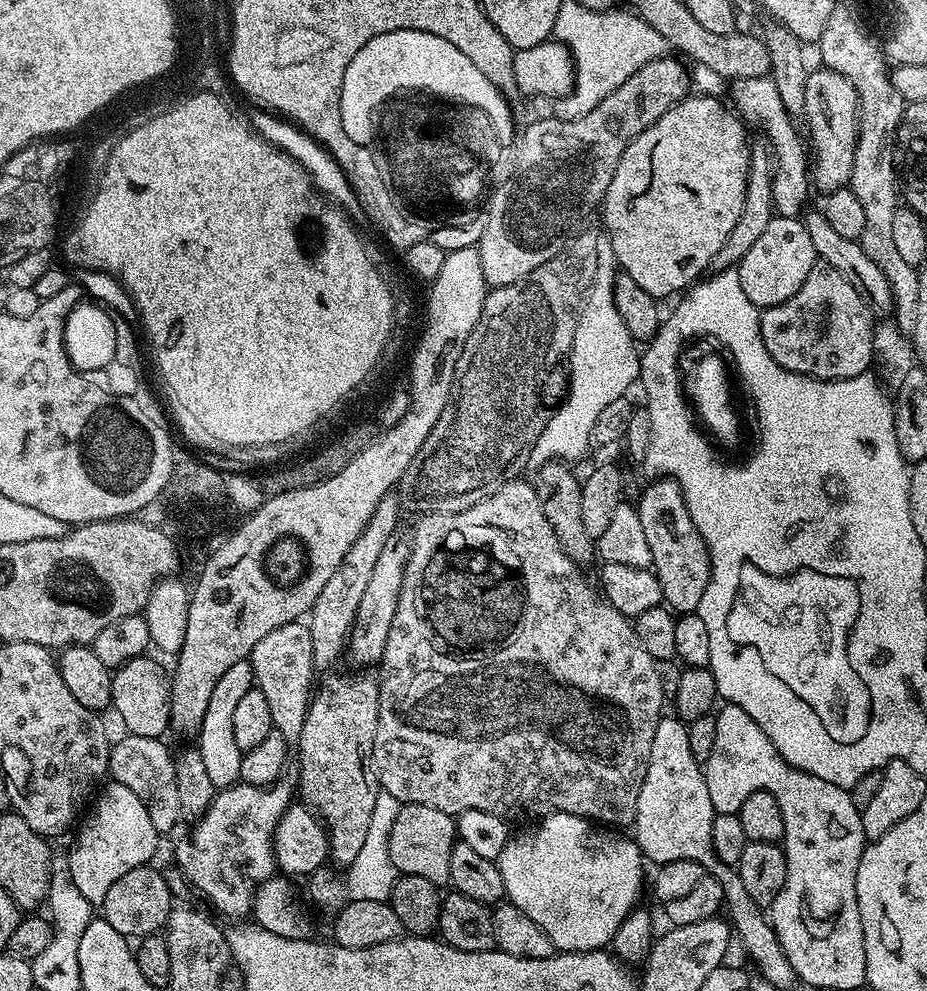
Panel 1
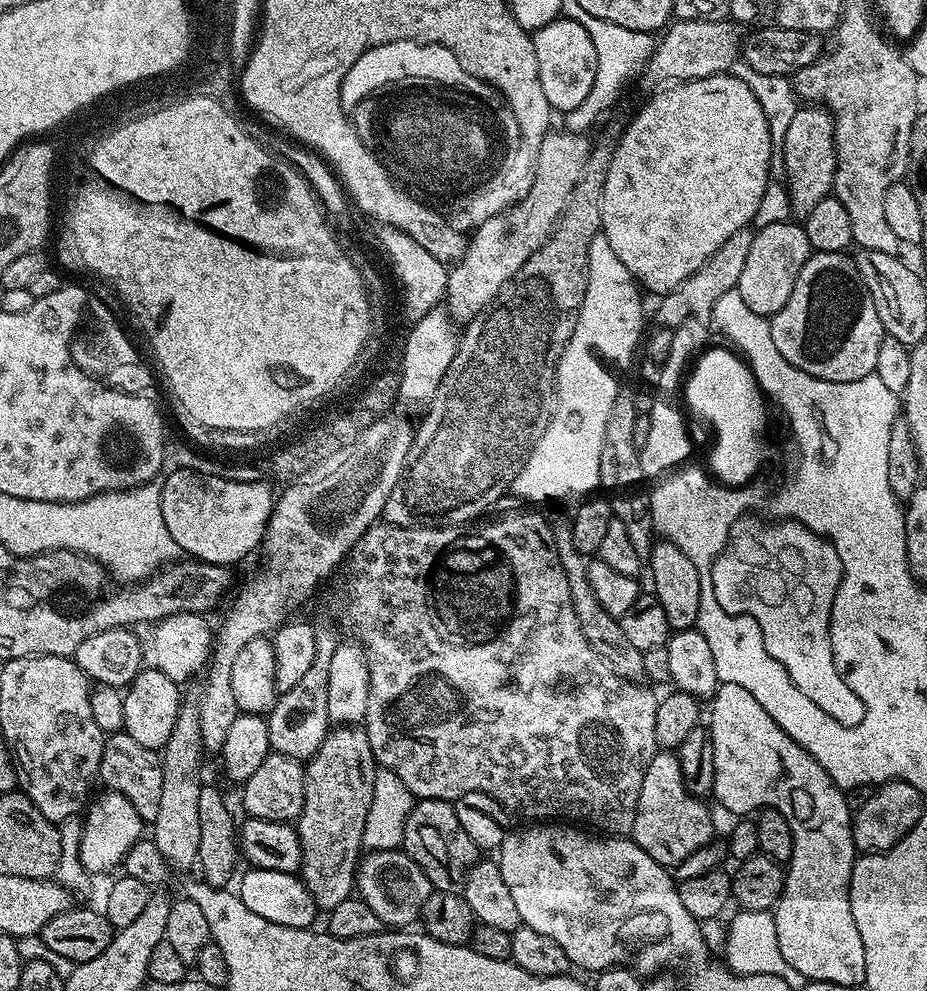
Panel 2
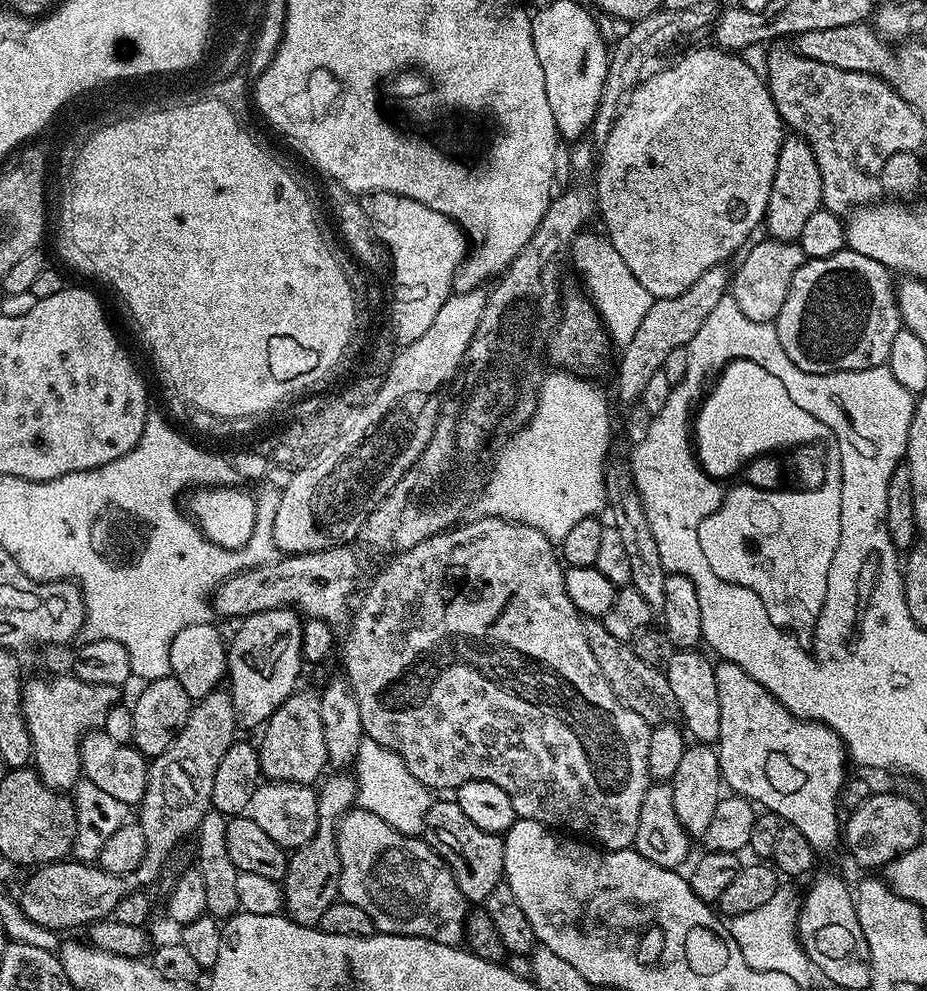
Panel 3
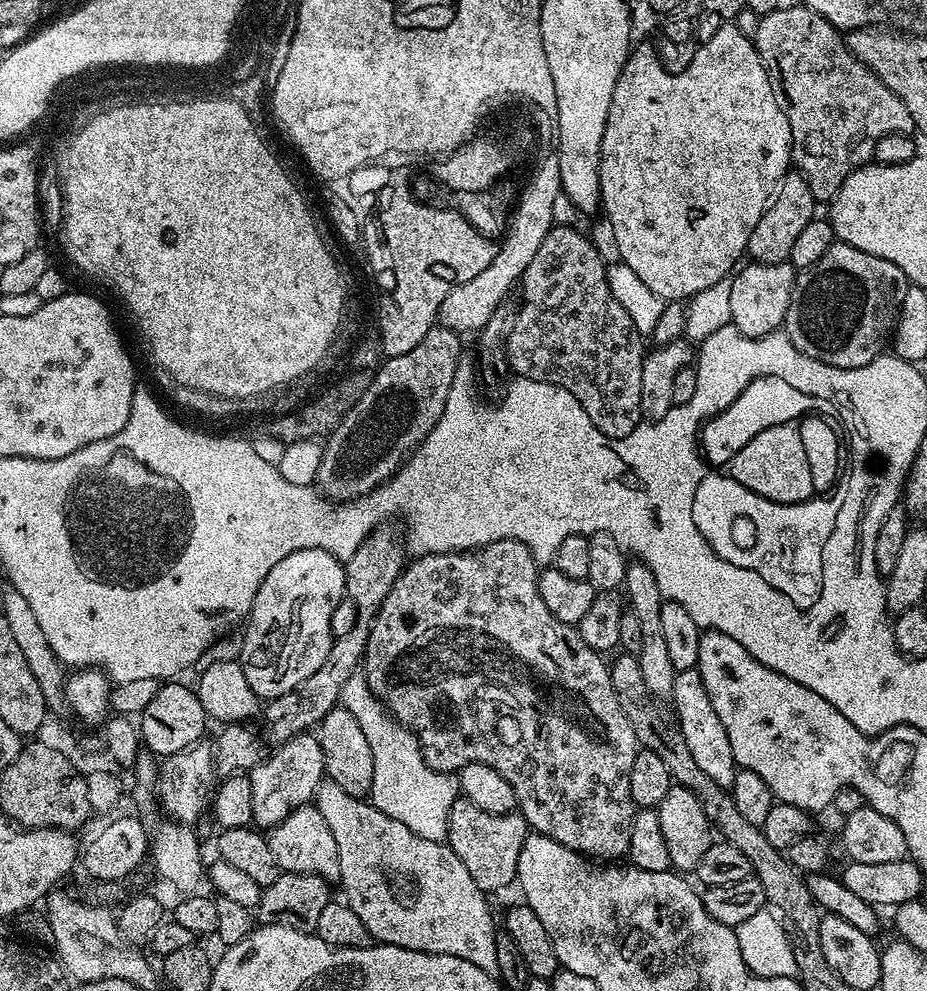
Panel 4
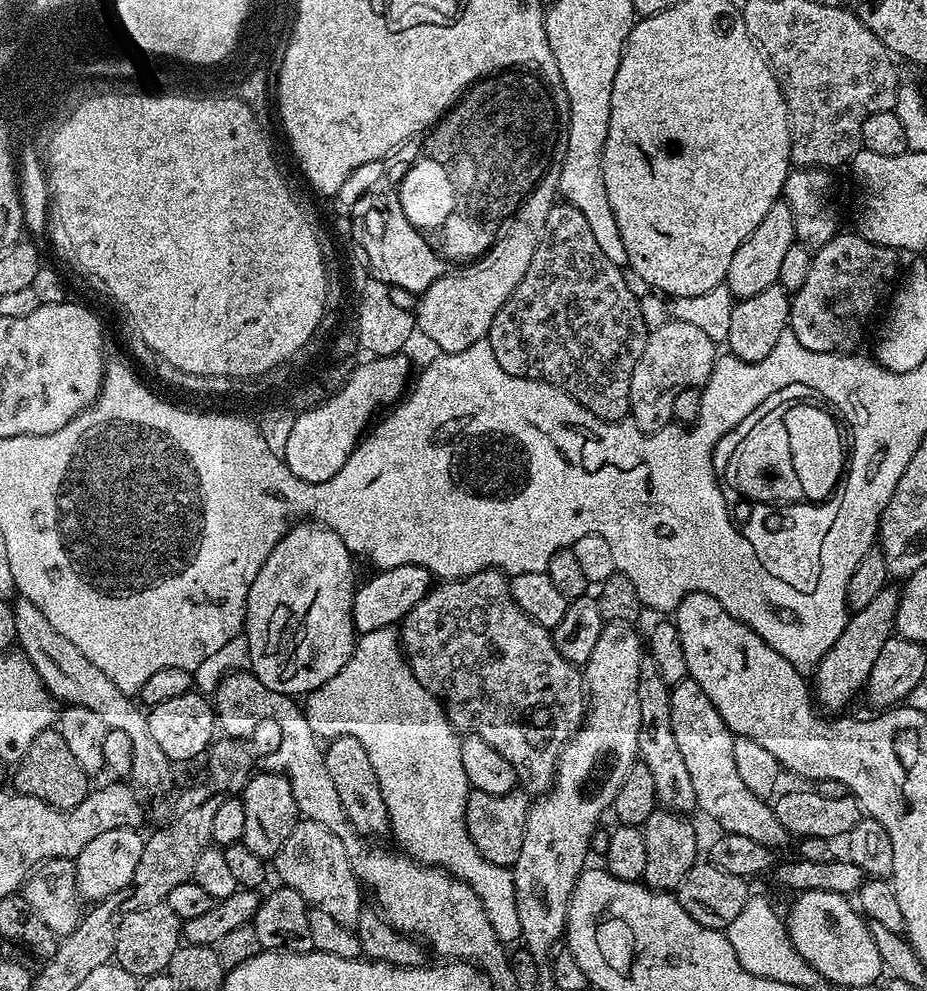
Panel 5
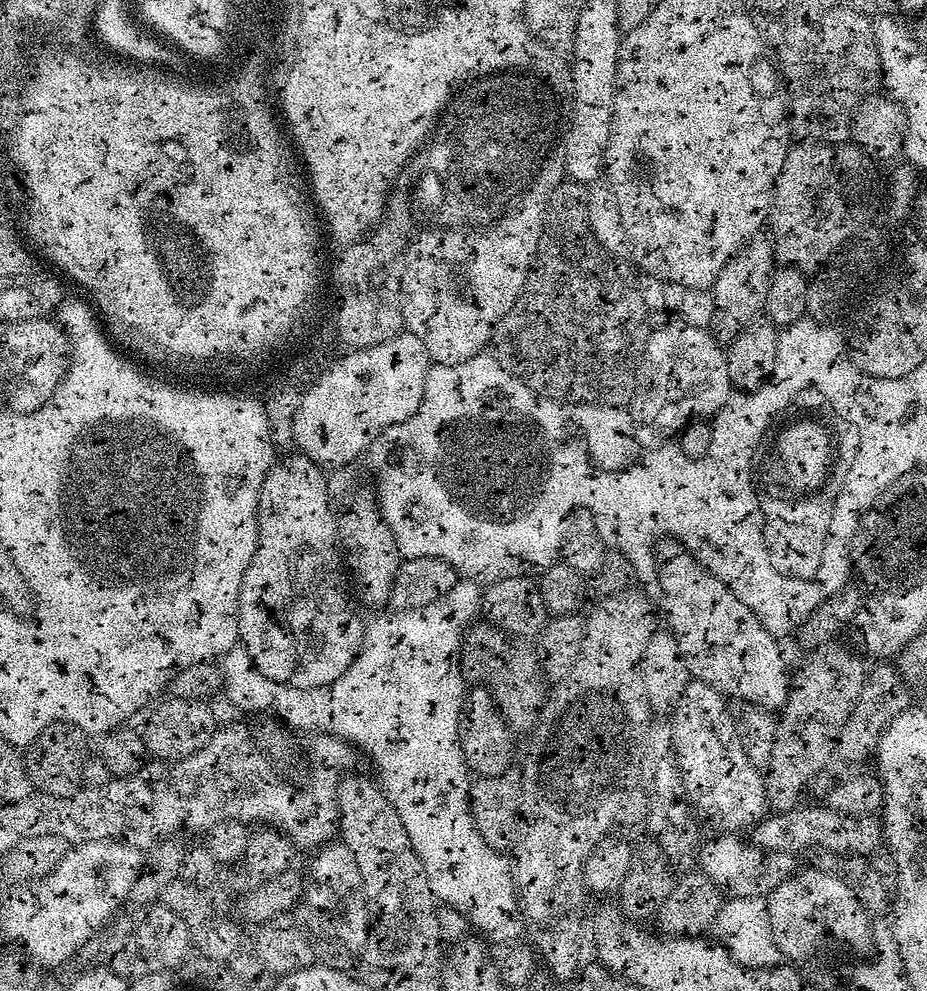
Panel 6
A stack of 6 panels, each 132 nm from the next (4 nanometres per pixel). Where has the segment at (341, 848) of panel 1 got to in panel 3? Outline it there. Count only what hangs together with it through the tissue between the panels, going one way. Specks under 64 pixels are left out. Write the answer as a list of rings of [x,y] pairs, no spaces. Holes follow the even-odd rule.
[[[340,770],[331,776],[323,777],[319,785],[316,801],[318,802],[318,830],[310,842],[295,849],[289,855],[288,869],[282,881],[283,911],[289,920],[296,924],[319,925],[322,914],[330,910],[340,895],[340,859],[336,841],[336,825],[356,804],[356,777]]]

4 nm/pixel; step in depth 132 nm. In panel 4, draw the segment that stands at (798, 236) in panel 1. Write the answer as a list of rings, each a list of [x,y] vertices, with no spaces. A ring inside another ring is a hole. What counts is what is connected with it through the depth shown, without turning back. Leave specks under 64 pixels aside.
[[[748,262],[748,265],[746,264],[733,275],[730,297],[730,324],[746,338],[762,338],[766,334],[783,329],[784,319],[790,310],[790,298],[796,285],[798,272],[788,262],[783,264]]]

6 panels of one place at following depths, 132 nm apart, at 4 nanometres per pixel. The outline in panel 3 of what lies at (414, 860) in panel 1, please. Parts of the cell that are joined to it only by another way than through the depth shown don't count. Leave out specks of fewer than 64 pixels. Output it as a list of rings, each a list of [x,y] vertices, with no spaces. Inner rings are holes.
[[[448,798],[448,800],[433,799],[424,819],[424,832],[449,857],[452,855],[454,859],[464,863],[464,868],[458,866],[452,868],[454,878],[458,882],[458,890],[462,890],[462,894],[473,905],[483,905],[490,890],[494,890],[494,886],[498,886],[504,880],[503,835],[478,830],[478,826],[474,826],[474,822],[470,822],[470,818],[466,818],[466,814],[462,814],[462,806],[458,806],[455,799],[452,798]]]

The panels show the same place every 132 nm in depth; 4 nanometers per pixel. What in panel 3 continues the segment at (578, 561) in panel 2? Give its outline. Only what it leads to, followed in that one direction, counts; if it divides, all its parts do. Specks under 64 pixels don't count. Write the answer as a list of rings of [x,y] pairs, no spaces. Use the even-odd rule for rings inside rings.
[[[585,619],[586,642],[590,642],[590,650],[602,674],[606,674],[606,682],[614,690],[614,694],[630,710],[634,710],[650,726],[673,723],[679,717],[680,707],[670,691],[670,682],[657,665],[642,662],[638,654],[634,654],[631,643],[614,638],[610,630],[606,630],[603,619]]]

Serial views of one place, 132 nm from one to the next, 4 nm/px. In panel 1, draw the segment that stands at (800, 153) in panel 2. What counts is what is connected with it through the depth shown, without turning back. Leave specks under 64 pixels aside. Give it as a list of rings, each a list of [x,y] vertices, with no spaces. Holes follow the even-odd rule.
[[[820,66],[809,71],[806,82],[806,110],[803,119],[808,120],[807,139],[810,142],[810,180],[820,194],[849,187],[854,170],[854,150],[860,133],[860,99],[856,88],[842,74]]]

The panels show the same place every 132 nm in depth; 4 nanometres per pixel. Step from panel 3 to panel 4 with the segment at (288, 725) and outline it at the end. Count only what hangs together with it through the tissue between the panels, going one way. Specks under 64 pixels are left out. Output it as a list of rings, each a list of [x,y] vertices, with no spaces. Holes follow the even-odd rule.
[[[301,734],[283,741],[276,753],[265,755],[258,766],[248,773],[250,790],[254,793],[252,824],[260,830],[278,826],[296,808],[309,803],[315,797],[321,780],[325,779],[324,759],[319,739],[312,734]]]

